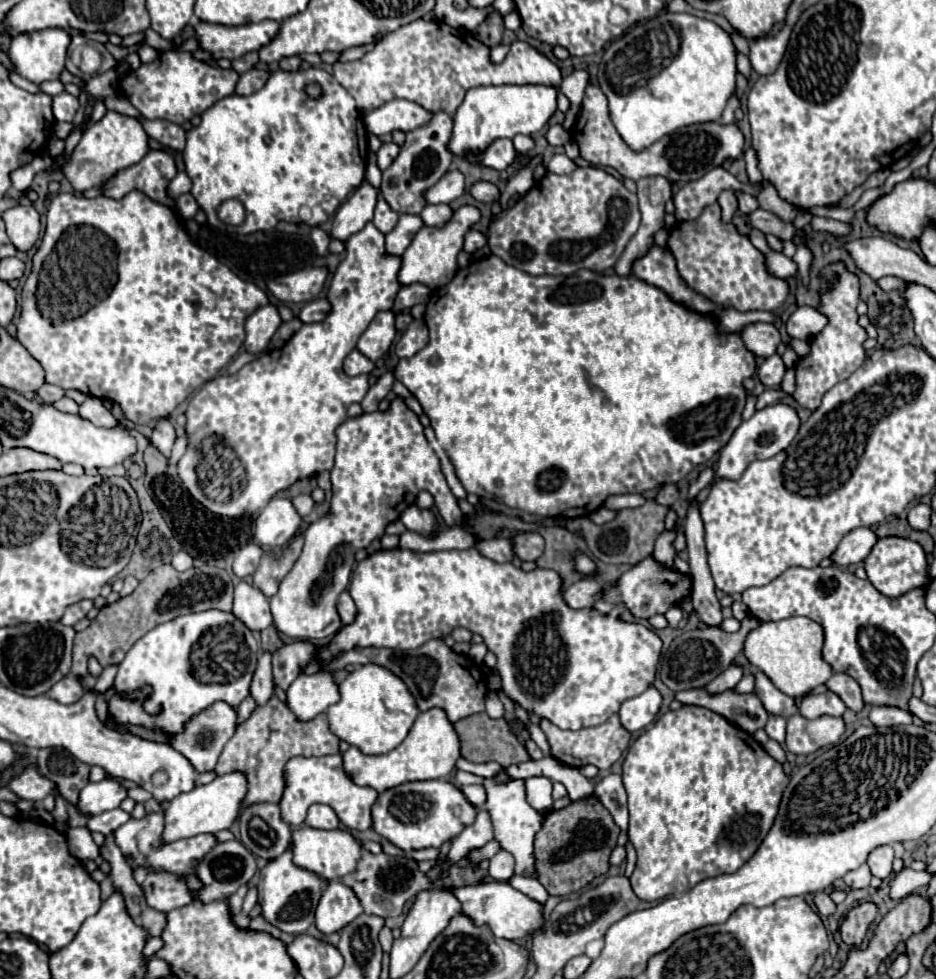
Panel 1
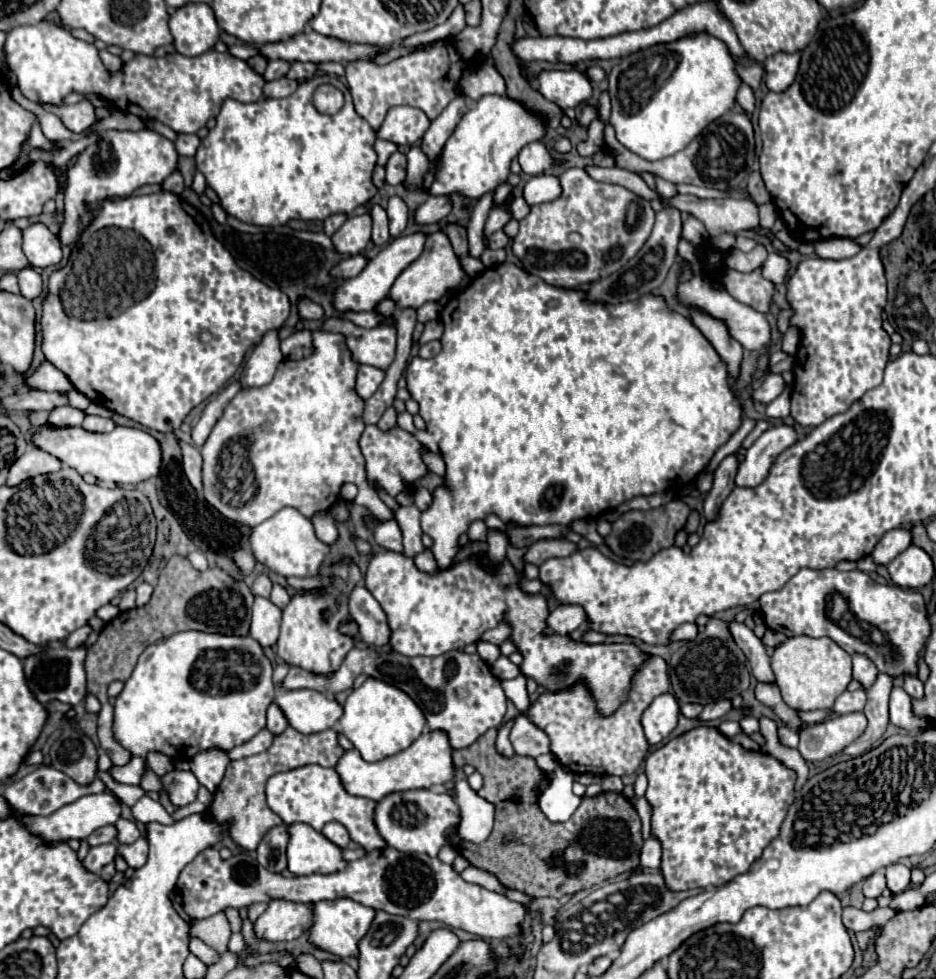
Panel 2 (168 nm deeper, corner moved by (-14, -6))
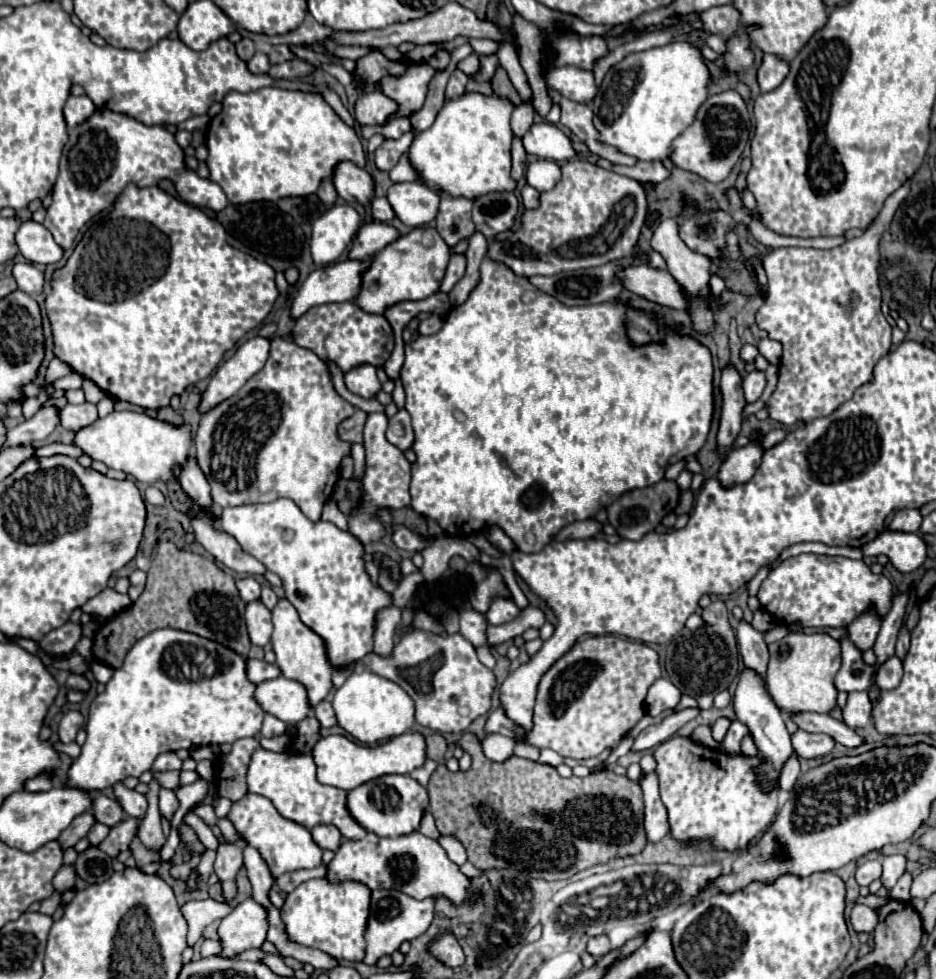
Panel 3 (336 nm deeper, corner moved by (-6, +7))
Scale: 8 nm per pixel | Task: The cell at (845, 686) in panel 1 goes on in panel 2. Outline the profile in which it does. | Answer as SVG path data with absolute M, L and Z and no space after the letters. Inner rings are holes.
M853 655L853 679L857 679L865 689L871 687L871 683L877 677L877 667L867 659L865 655Z

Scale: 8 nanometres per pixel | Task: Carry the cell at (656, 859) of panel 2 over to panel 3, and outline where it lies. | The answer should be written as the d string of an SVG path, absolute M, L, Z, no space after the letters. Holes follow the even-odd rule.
M655 772L649 774L647 778L643 778L639 782L643 796L645 796L645 834L647 834L647 842L659 842L665 834L669 834L669 826L667 826L667 812L665 806L659 798L659 786L657 786L657 778Z

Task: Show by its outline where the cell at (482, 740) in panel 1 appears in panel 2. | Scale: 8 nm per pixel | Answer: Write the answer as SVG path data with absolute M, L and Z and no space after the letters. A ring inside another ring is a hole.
M497 729L483 733L471 747L453 753L455 763L469 763L483 775L483 789L477 791L479 797L487 799L495 805L495 827L489 839L475 845L469 841L461 841L457 835L451 837L451 845L475 867L495 875L507 889L517 889L531 897L563 897L573 895L581 889L589 889L605 879L613 879L621 873L633 871L639 867L639 851L643 847L641 837L641 819L629 799L615 791L603 791L595 797L583 797L575 815L571 815L563 823L551 823L539 809L537 799L543 793L543 785L549 785L547 775L535 765L535 759L515 755L511 759L501 757L495 751L495 735Z

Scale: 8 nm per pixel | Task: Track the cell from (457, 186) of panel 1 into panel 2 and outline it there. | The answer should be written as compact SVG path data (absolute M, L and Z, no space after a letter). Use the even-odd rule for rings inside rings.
M429 195L429 199L415 209L417 225L433 225L443 221L451 213L451 199L447 195Z

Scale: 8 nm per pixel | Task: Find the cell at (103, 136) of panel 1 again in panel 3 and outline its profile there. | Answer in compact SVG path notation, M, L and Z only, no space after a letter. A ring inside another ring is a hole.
M101 108L91 118L69 130L59 164L59 178L53 188L53 202L47 208L43 226L53 234L61 248L71 248L79 228L97 212L111 208L125 184L133 182L137 186L153 186L163 178L175 182L179 196L187 204L211 208L213 212L219 212L229 204L219 184L203 180L195 172L183 168L183 150L171 132Z

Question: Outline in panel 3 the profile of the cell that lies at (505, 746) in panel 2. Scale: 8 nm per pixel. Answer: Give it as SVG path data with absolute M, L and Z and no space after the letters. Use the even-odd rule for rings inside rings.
M487 734L483 740L483 752L487 754L487 758L491 758L495 762L507 760L513 754L513 746L515 746L515 742L501 734Z

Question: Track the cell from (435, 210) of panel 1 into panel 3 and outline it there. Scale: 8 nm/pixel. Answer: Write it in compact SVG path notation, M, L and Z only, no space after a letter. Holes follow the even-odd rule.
M451 250L451 260L449 260L449 266L447 266L447 274L445 274L445 278L441 282L441 288L439 288L441 292L445 292L445 294L451 292L455 282L465 274L465 264L467 264L465 254L455 254Z

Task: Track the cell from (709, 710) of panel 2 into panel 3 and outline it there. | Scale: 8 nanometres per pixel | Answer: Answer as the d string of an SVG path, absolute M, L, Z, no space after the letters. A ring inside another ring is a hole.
M699 708L675 710L671 716L663 718L663 722L645 728L645 730L635 738L633 750L651 750L651 748L655 748L657 744L661 744L661 742L665 742L667 738L671 738L685 722L697 718L699 712L701 712Z

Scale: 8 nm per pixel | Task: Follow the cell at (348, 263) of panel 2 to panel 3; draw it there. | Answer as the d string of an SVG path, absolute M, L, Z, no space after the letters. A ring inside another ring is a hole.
M365 224L363 230L357 232L355 240L353 240L353 248L349 250L349 258L351 260L363 260L373 256L375 252L383 250L387 244L391 244L395 238L399 238L399 232L387 224Z

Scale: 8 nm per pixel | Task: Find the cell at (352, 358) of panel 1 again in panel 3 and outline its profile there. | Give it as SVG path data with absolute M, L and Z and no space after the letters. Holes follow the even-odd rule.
M359 364L345 374L345 384L353 394L363 398L373 398L381 390L381 382L377 380L377 370L371 364Z

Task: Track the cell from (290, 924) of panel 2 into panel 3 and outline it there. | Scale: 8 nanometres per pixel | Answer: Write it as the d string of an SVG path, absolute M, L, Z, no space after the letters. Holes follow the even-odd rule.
M241 902L235 910L221 920L219 938L223 944L223 954L233 958L247 948L261 946L267 938L269 922L267 908L259 902Z

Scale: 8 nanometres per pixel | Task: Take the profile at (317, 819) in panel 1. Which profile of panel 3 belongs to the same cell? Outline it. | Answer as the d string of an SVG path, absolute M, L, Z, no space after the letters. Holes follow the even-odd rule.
M319 824L311 830L311 834L323 850L337 850L341 846L341 834L339 834L339 830L335 830L335 826Z

